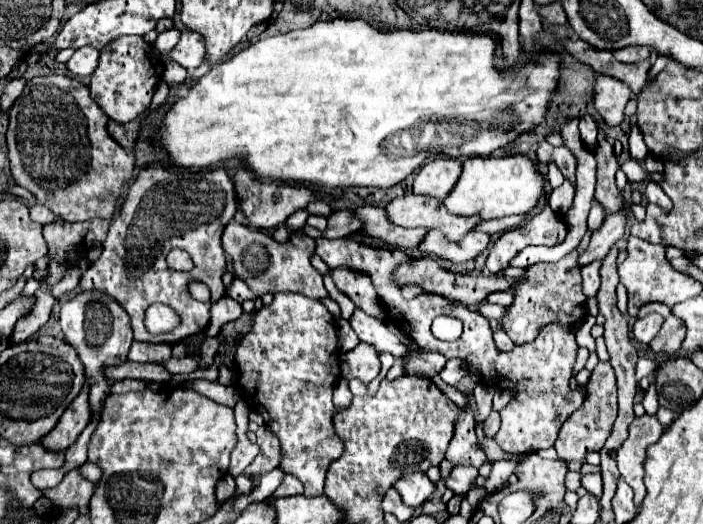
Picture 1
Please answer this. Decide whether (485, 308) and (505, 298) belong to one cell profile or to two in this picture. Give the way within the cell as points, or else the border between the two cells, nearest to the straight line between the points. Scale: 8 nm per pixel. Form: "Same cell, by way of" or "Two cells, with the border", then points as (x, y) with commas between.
Two cells, with the border (485, 301), (487, 303), (492, 303), (493, 305), (501, 305), (501, 307), (505, 308)

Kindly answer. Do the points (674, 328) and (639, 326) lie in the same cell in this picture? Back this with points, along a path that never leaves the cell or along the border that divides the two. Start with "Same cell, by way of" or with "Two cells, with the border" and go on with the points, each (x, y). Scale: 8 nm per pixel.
Two cells, with the border (649, 345), (650, 341), (654, 339), (654, 337), (658, 334), (658, 331), (660, 331), (660, 329), (662, 328), (665, 319)

